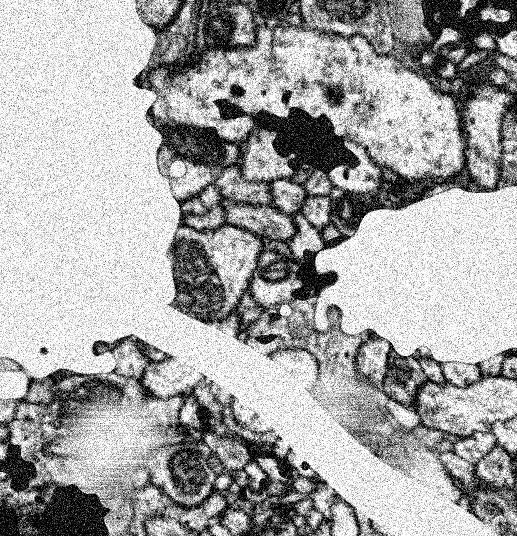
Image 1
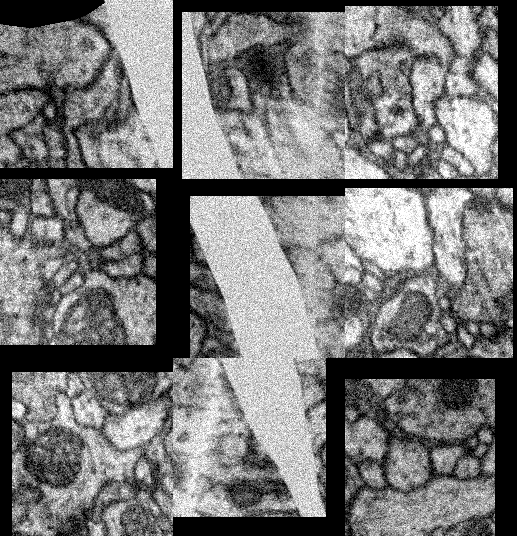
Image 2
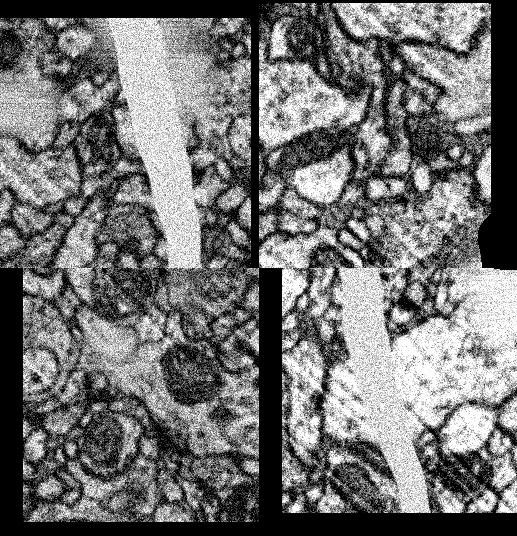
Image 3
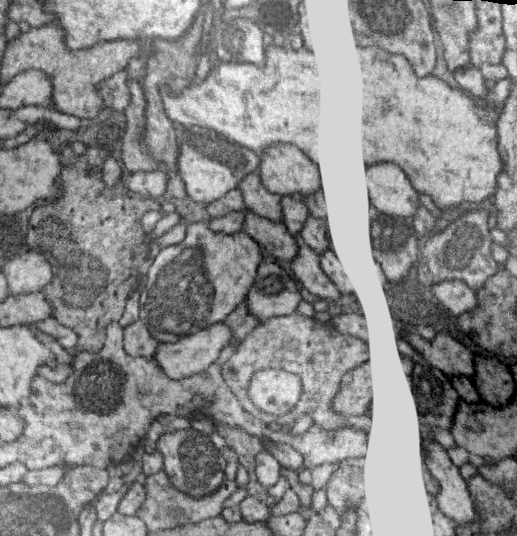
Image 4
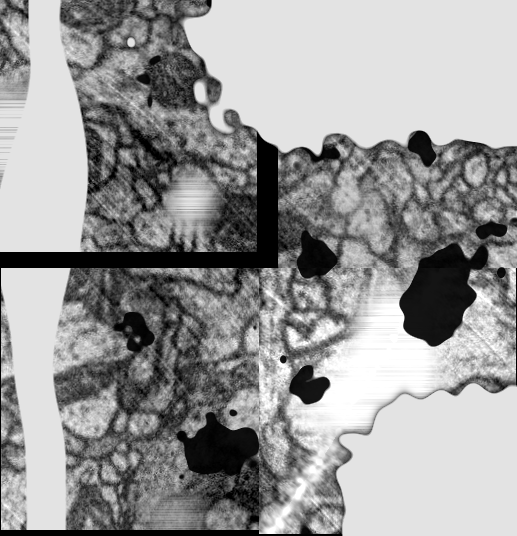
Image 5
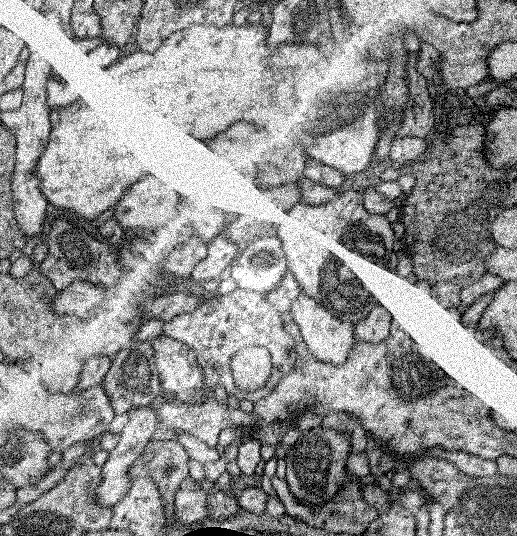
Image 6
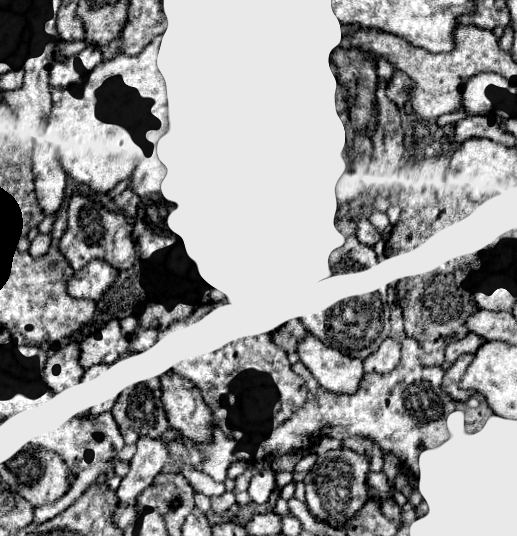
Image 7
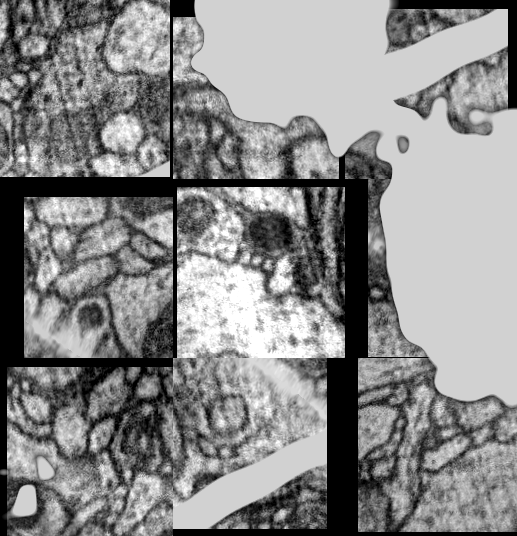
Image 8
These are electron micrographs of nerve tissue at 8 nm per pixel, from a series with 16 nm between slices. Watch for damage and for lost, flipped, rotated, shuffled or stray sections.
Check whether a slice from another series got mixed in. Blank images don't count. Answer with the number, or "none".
none

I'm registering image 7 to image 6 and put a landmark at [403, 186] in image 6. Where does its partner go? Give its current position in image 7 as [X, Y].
[389, 219]

